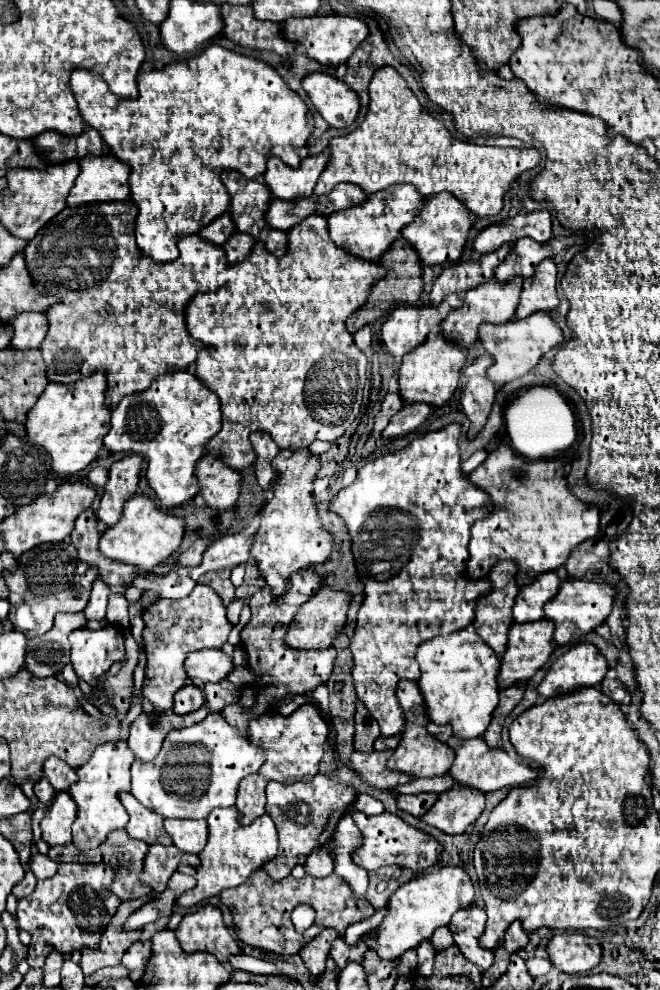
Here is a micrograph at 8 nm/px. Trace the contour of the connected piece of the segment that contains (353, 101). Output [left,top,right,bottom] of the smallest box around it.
[303,72,361,128]

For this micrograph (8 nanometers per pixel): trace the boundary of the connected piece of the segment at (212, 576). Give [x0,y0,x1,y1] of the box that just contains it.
[199,568,235,606]

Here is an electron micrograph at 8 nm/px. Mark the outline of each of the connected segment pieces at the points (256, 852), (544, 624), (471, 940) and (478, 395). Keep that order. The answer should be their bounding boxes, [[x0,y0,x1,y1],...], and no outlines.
[[177,808,277,908],[499,620,553,688],[449,906,493,972],[461,354,495,436]]

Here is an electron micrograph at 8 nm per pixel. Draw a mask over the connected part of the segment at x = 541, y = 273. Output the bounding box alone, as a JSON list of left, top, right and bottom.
[515,258,559,318]

